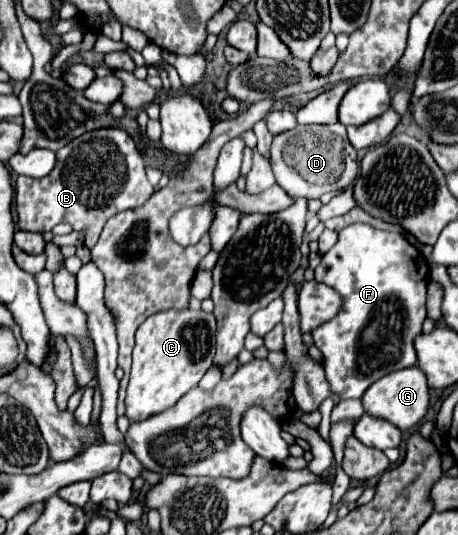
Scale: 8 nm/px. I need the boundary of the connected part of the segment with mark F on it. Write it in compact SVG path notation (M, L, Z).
M352 224L340 232L338 242L322 256L322 262L314 270L314 274L318 282L336 288L338 294L344 298L342 312L334 320L318 326L312 332L316 348L326 358L324 370L334 396L338 396L340 400L361 398L364 390L378 378L394 370L408 368L416 362L412 342L422 332L422 322L427 315L428 262L418 248L408 244L402 234L376 230L370 224Z

